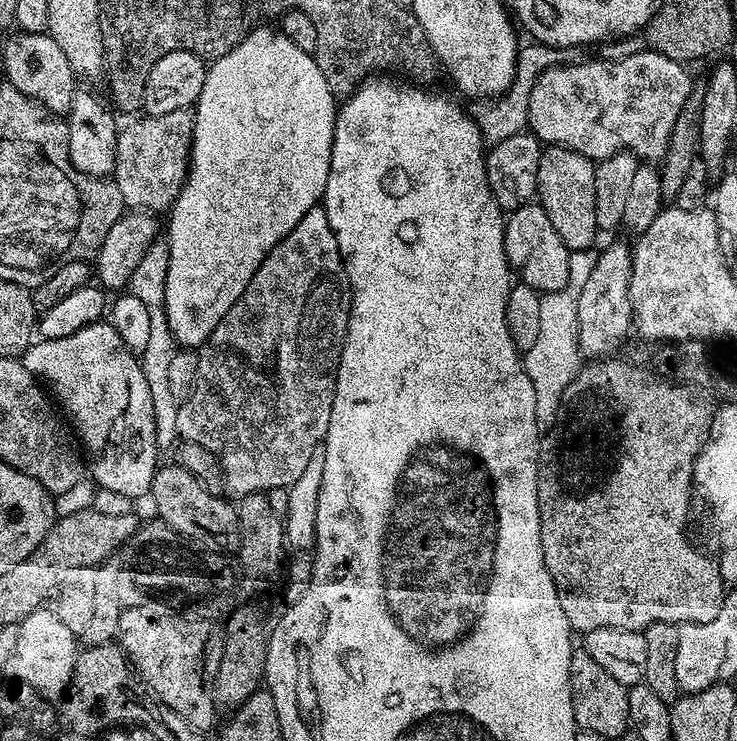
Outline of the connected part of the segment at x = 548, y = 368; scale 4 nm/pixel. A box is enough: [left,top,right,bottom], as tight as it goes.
[523,247,598,430]

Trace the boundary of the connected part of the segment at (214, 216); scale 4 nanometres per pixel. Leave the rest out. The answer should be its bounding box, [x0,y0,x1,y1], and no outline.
[164,27,338,348]

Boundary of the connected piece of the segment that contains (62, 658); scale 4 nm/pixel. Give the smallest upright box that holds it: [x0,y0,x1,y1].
[6,606,78,701]

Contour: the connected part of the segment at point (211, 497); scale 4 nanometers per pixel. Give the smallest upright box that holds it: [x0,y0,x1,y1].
[151,462,240,554]

